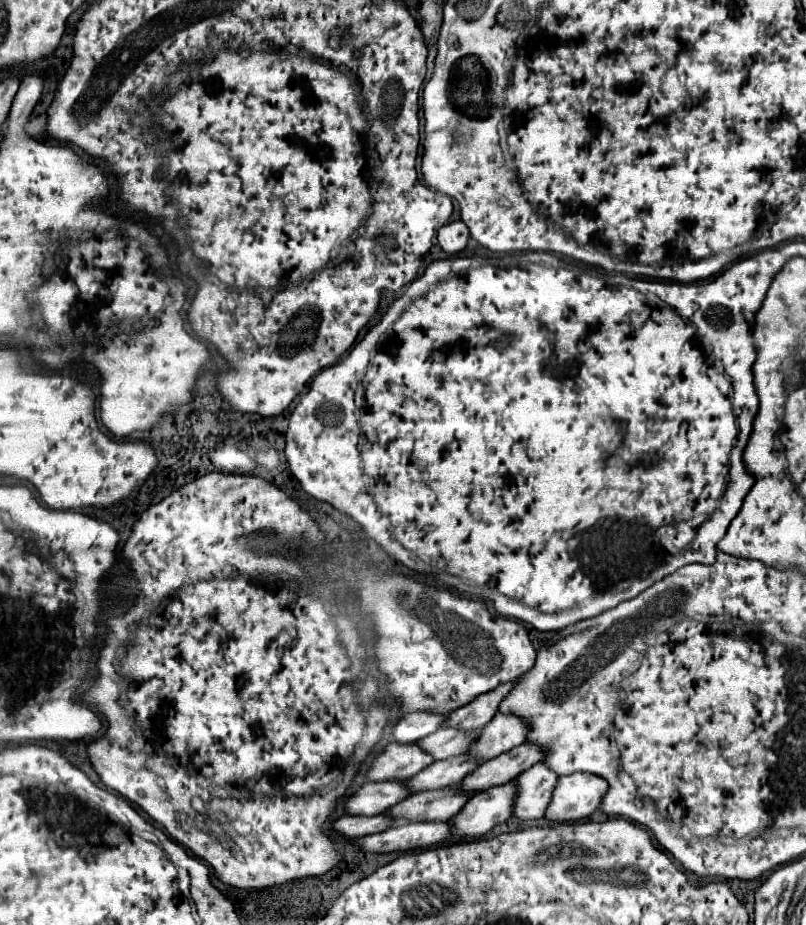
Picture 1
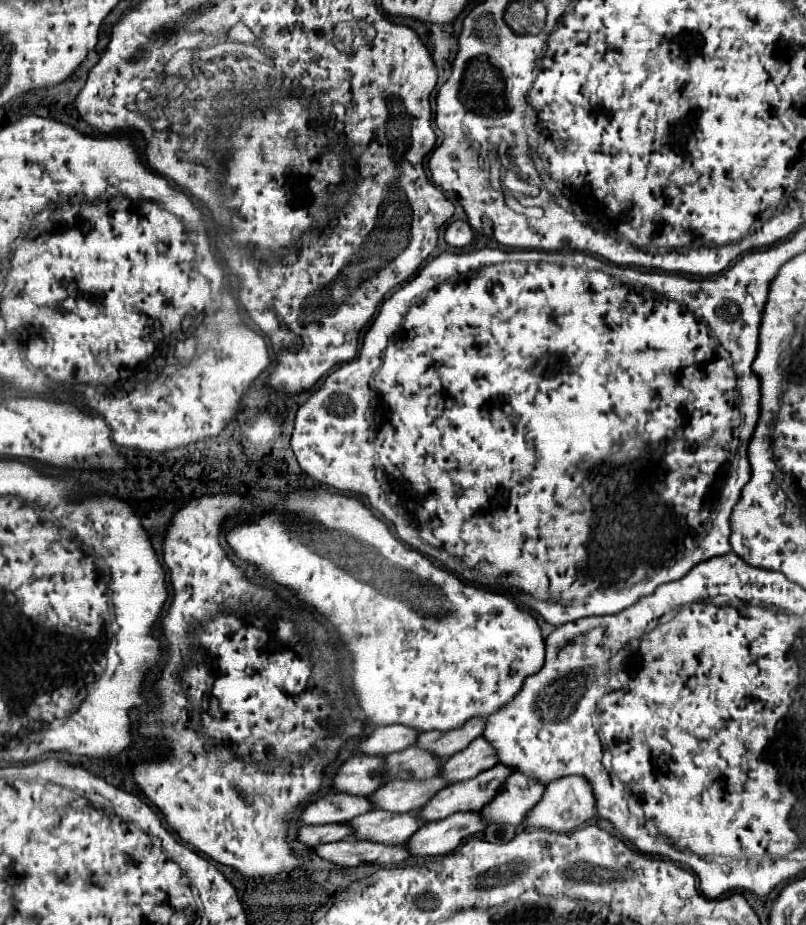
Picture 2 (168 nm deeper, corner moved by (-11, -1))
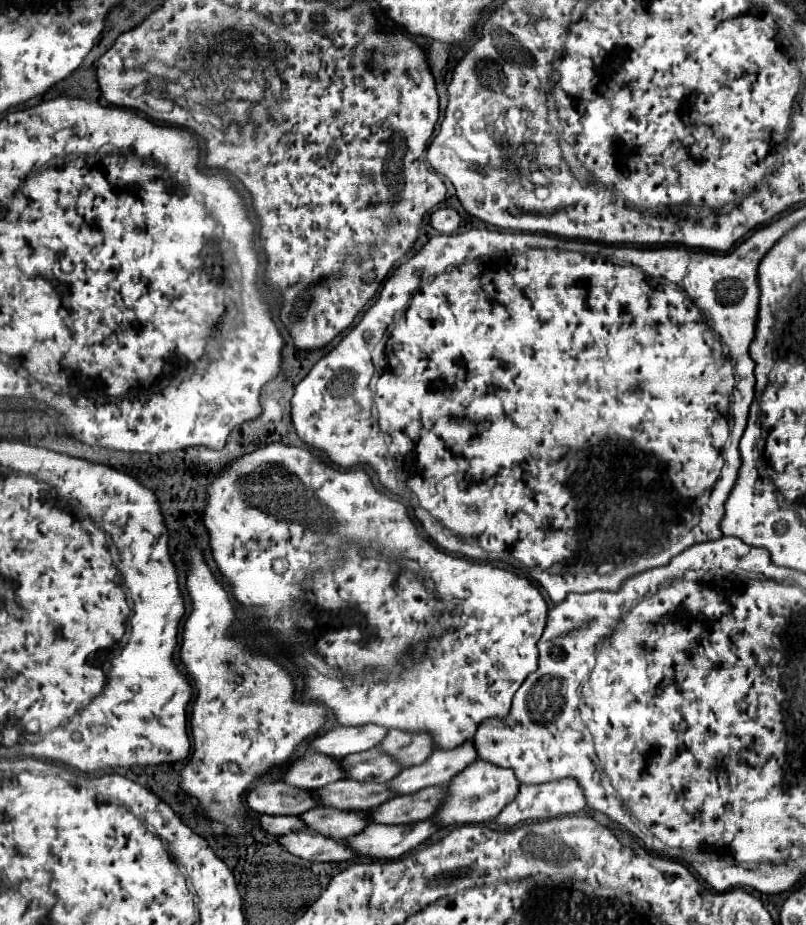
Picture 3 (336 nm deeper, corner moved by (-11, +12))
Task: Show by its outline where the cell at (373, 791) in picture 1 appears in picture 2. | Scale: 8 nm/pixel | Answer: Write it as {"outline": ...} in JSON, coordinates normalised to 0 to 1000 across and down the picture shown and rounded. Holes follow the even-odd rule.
{"outline":[[[408,858],[378,871],[373,880],[376,891],[411,891],[411,889],[433,889],[440,882],[463,876],[463,869],[455,861],[435,858]]]}

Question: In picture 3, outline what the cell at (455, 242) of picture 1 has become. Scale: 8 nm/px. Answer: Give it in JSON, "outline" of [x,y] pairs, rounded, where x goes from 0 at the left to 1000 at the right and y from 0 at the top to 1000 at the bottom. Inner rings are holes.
{"outline":[[[542,226],[540,230],[535,230],[535,245],[545,252],[562,252],[569,241],[572,241],[572,235],[565,226]]]}

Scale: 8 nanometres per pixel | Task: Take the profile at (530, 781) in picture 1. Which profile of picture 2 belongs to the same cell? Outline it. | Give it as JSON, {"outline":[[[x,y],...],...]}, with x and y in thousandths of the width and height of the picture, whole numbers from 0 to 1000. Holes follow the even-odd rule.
{"outline":[[[639,835],[629,841],[619,858],[599,876],[604,876],[604,884],[609,884],[609,889],[627,889],[641,893],[666,871],[674,858],[676,858],[674,845],[666,845],[664,841]]]}

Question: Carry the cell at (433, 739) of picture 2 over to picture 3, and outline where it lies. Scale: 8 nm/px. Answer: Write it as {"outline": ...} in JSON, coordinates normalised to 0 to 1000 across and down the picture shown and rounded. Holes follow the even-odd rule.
{"outline":[[[485,788],[470,808],[498,829],[520,827],[537,812],[535,801],[530,801],[530,792],[500,792],[495,788]]]}

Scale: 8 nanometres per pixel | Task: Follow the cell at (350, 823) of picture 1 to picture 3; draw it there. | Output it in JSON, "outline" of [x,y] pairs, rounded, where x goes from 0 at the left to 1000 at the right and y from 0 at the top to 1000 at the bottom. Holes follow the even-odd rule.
{"outline":[[[324,881],[319,892],[331,903],[341,903],[341,905],[349,905],[349,903],[356,903],[378,894],[368,883],[336,883],[336,881]]]}

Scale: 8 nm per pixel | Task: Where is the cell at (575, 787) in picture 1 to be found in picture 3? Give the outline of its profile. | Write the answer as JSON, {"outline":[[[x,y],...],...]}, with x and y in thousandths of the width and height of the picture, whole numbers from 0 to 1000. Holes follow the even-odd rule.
{"outline":[[[694,842],[694,844],[674,846],[674,849],[646,849],[639,864],[634,868],[629,868],[629,872],[612,885],[612,890],[632,896],[632,894],[639,894],[644,890],[679,888],[686,883],[711,881],[711,879],[723,877],[723,872],[726,872],[726,862],[723,862],[723,855],[718,853],[713,842]]]}

